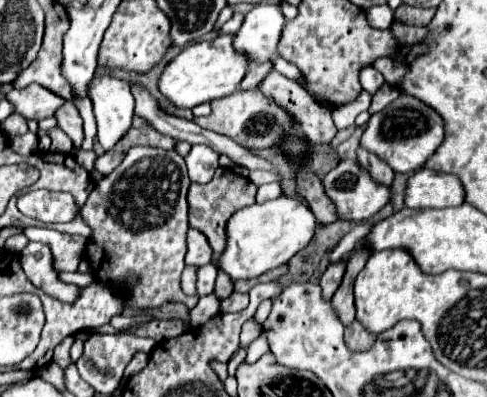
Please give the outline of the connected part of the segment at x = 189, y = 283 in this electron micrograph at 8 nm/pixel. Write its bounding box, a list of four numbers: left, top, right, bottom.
[181,266,197,295]

